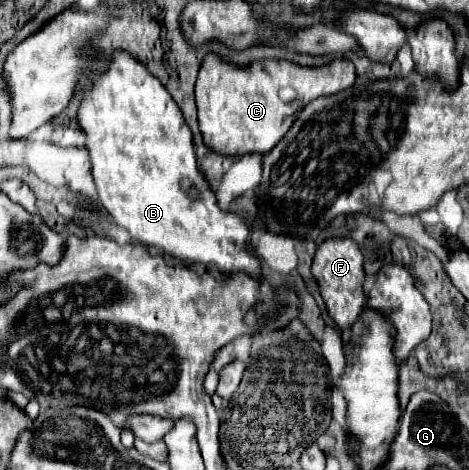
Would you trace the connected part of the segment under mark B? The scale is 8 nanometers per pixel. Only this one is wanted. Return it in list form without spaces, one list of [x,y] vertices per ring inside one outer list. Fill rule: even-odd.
[[[115,53],[109,69],[93,83],[91,91],[87,91],[77,119],[87,133],[85,145],[91,153],[93,179],[97,185],[99,201],[111,213],[113,221],[131,233],[133,241],[157,247],[159,251],[189,263],[195,263],[197,259],[205,265],[215,265],[225,275],[243,271],[253,279],[263,279],[261,261],[249,253],[247,237],[251,235],[251,229],[237,213],[219,207],[211,183],[195,161],[191,131],[177,103],[163,87],[163,83],[151,75],[137,59],[127,53]]]

